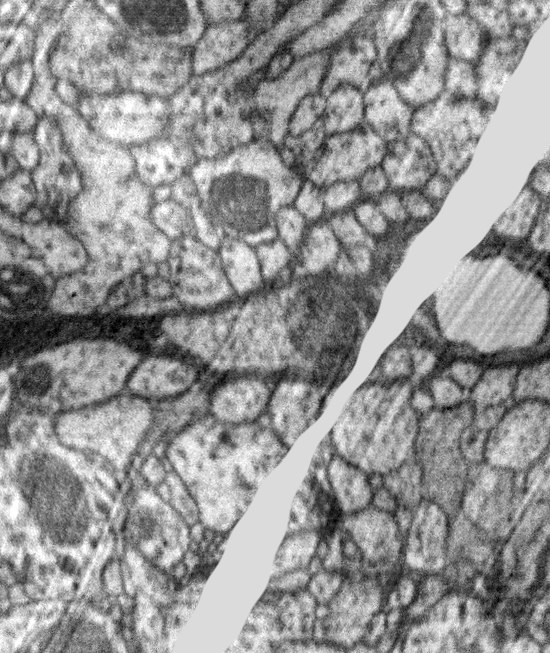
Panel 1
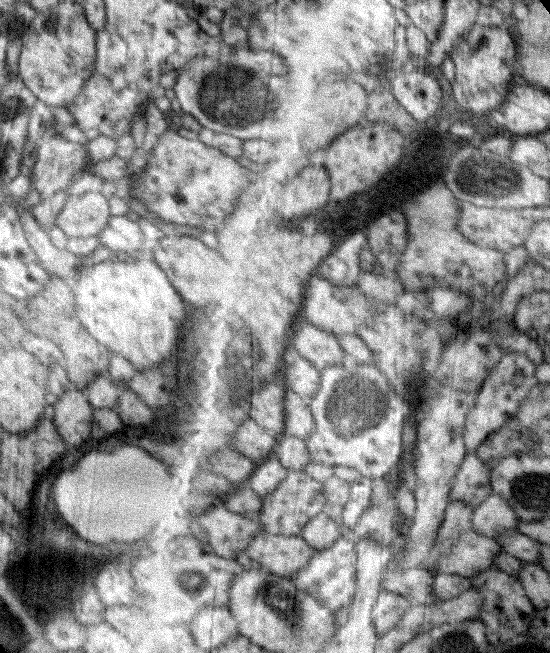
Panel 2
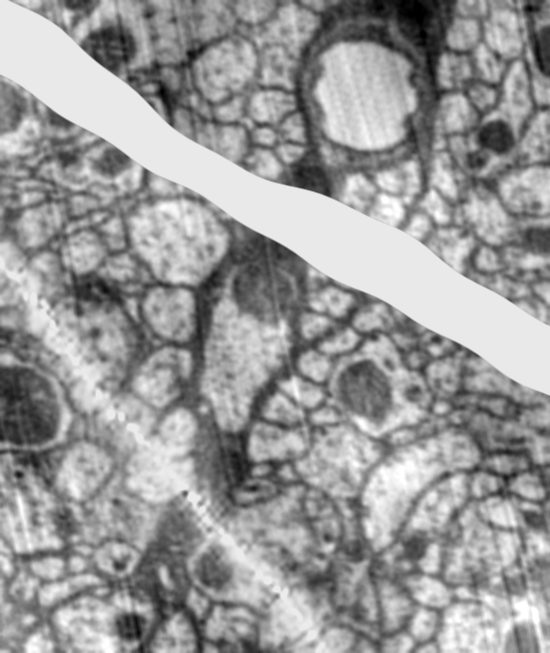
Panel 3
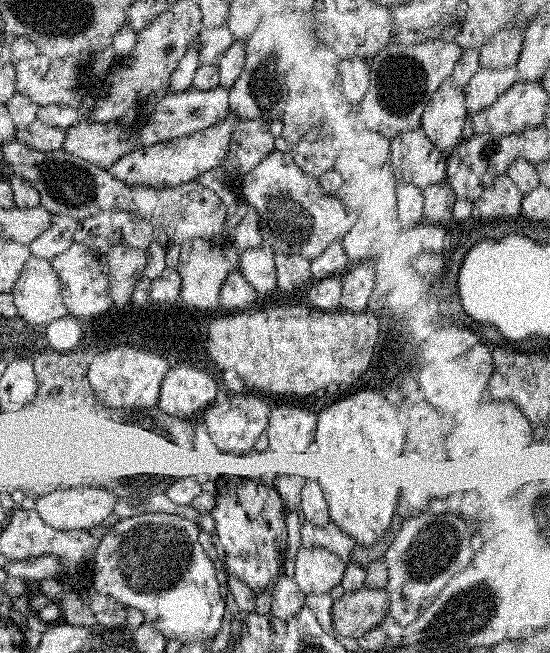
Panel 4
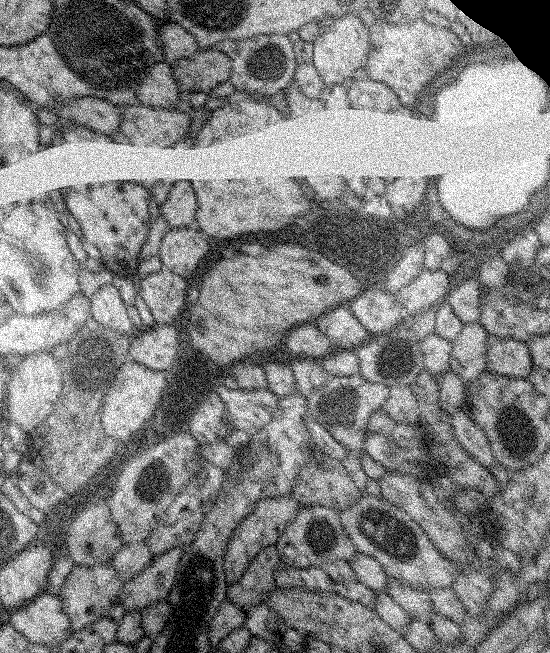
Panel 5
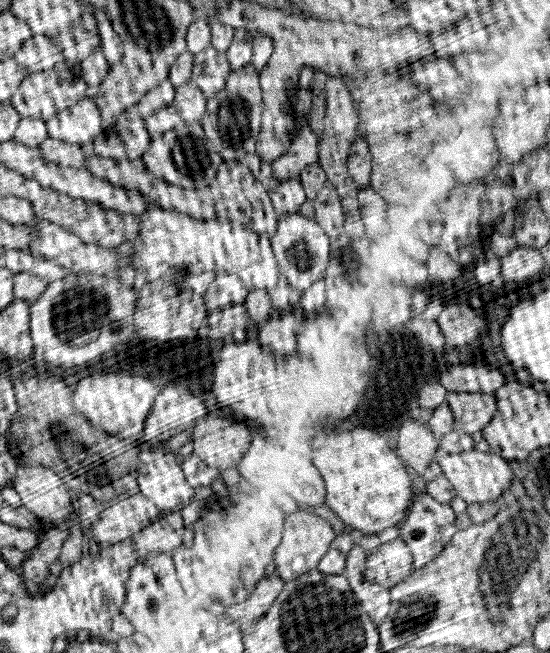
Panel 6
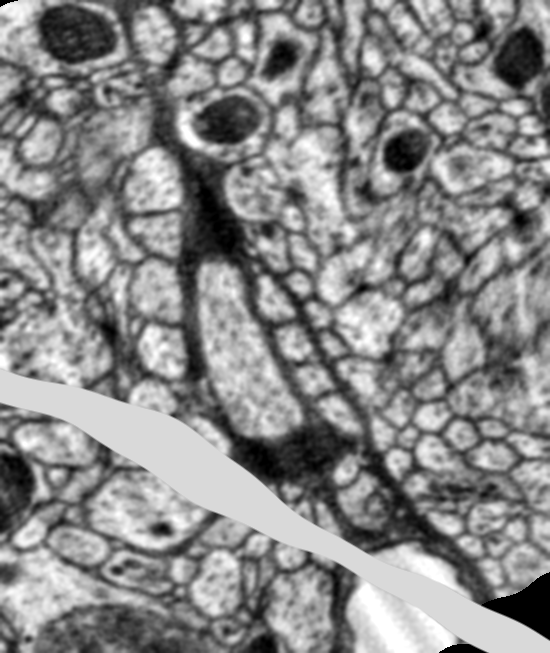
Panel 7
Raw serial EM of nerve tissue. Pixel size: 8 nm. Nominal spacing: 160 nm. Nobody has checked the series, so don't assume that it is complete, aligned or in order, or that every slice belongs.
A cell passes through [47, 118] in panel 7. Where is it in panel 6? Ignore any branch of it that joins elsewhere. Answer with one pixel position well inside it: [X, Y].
[46, 495]

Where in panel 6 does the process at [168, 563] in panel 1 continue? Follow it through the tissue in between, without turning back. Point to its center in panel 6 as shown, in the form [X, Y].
[209, 651]

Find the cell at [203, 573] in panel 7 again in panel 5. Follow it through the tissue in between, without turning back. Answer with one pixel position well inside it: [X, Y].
[337, 51]

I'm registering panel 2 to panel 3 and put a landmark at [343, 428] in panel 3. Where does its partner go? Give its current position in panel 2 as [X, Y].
[371, 363]

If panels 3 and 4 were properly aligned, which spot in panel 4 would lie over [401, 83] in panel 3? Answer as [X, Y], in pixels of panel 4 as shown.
[517, 246]

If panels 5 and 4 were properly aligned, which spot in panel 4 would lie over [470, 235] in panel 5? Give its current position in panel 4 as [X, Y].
[479, 261]

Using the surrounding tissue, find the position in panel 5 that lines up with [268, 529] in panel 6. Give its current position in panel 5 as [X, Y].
[128, 195]

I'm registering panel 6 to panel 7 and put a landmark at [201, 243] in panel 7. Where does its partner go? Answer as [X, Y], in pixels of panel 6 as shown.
[204, 382]

